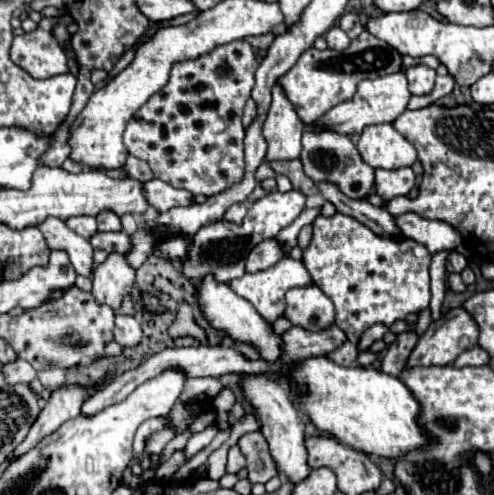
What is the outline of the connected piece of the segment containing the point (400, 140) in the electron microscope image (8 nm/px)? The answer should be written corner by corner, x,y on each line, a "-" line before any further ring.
392,124
366,126
358,140
358,152
368,166
384,170
406,168
418,160
416,148

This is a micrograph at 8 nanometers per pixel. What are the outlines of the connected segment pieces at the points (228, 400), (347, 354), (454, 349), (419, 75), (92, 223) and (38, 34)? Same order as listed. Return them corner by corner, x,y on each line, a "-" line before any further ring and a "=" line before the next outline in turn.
224,386
224,388
210,400
212,410
218,412
218,424
220,424
220,428
226,428
226,426
228,426
228,412
232,410
234,402
236,402
236,398
234,398
234,394
232,394
232,390
230,390
228,386
=
346,340
342,346
338,346
328,354
328,358
340,366
352,366
356,356
358,356
358,348
350,340
=
452,308
440,320
434,320
430,324
430,328
418,338
416,348
408,356
406,368
452,364
464,350
468,350
468,348
472,348
476,344
478,344
478,326
476,326
476,322
470,318
470,314
464,308
=
416,64
406,70
406,78
412,94
428,94
434,88
436,72
424,64
=
72,216
66,220
66,226
72,226
72,230
84,238
90,238
96,232
96,218
94,216
=
42,18
38,28
16,36
10,48
10,60
24,68
32,78
50,78
68,72
66,54
54,42
52,26
56,18

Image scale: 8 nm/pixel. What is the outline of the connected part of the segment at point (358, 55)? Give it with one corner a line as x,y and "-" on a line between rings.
364,30
356,40
352,40
352,46
348,46
340,54
336,50
306,50
306,54
302,54
302,58
282,78
278,78
278,82
286,90
286,96
294,104
302,122
312,122
336,104
350,100
356,94
358,82
366,78
380,78
384,74
394,74
400,70
400,54
392,46

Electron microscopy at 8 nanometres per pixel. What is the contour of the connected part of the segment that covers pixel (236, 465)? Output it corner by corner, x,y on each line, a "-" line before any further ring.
232,446
232,448
228,450
226,472
230,472
230,474
236,474
236,472
240,472
244,466
246,466
246,460
244,460
244,456
242,456
240,448
238,448
238,446

